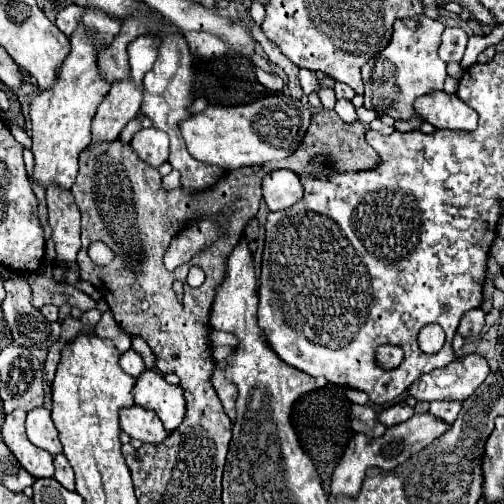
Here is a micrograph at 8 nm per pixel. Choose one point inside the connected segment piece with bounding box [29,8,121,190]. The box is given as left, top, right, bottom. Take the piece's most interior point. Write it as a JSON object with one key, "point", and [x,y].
{"point":[61,116]}

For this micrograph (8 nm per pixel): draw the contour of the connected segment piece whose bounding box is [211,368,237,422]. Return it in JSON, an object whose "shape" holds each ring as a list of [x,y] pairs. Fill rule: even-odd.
{"shape":[[[215,368],[211,380],[213,380],[213,386],[215,386],[215,390],[217,390],[221,402],[223,402],[223,408],[225,408],[227,416],[235,422],[235,398],[237,398],[237,386],[235,386],[233,382],[229,382],[229,380],[225,378],[225,372],[219,370],[219,368]]]}

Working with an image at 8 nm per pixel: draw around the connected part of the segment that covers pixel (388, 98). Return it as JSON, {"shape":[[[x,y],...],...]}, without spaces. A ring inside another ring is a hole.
{"shape":[[[425,14],[395,20],[393,36],[387,48],[361,68],[365,84],[365,94],[363,94],[365,108],[375,110],[379,116],[387,114],[393,116],[395,120],[409,120],[415,116],[413,102],[419,96],[443,90],[447,72],[445,72],[445,62],[437,54],[443,30],[445,30],[443,22],[431,20]]]}

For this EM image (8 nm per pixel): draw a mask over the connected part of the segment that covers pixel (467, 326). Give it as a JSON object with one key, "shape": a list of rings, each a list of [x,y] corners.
{"shape":[[[475,308],[471,312],[467,312],[463,318],[461,318],[461,330],[457,330],[463,338],[469,338],[469,336],[479,336],[481,334],[481,324],[485,320],[485,314],[481,308]]]}

